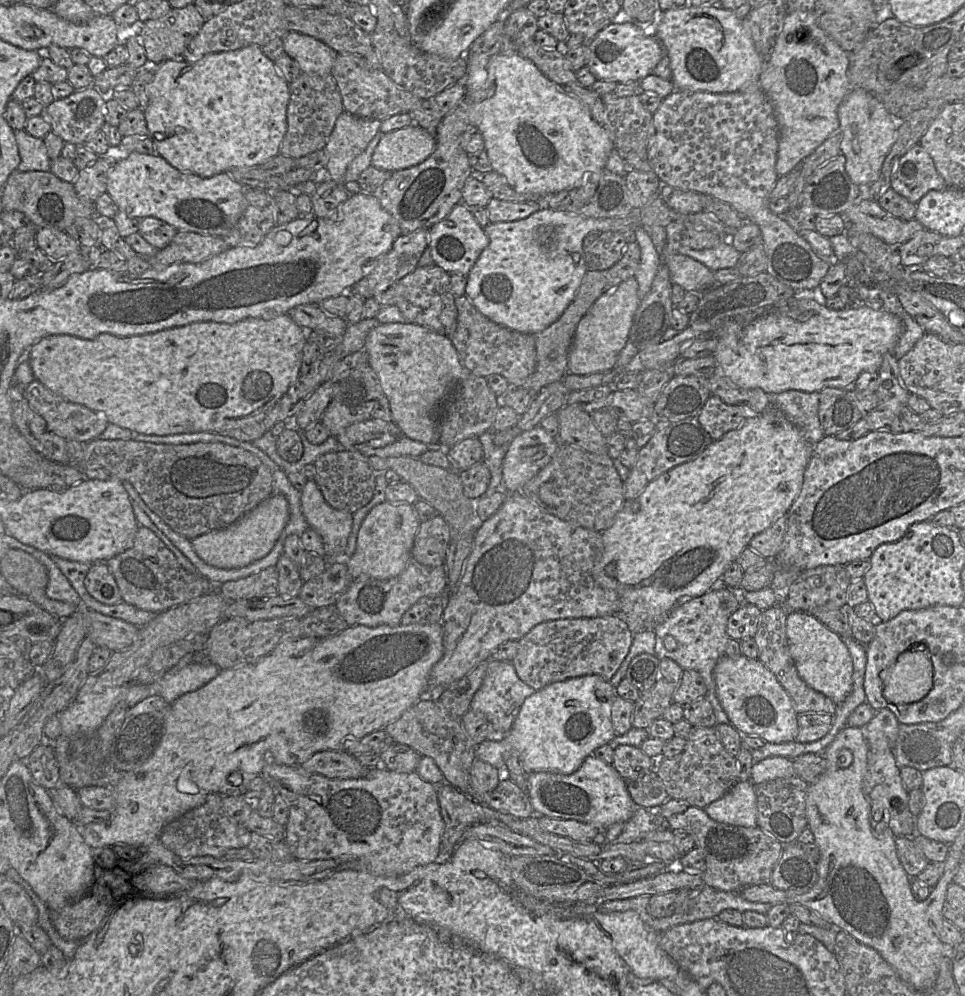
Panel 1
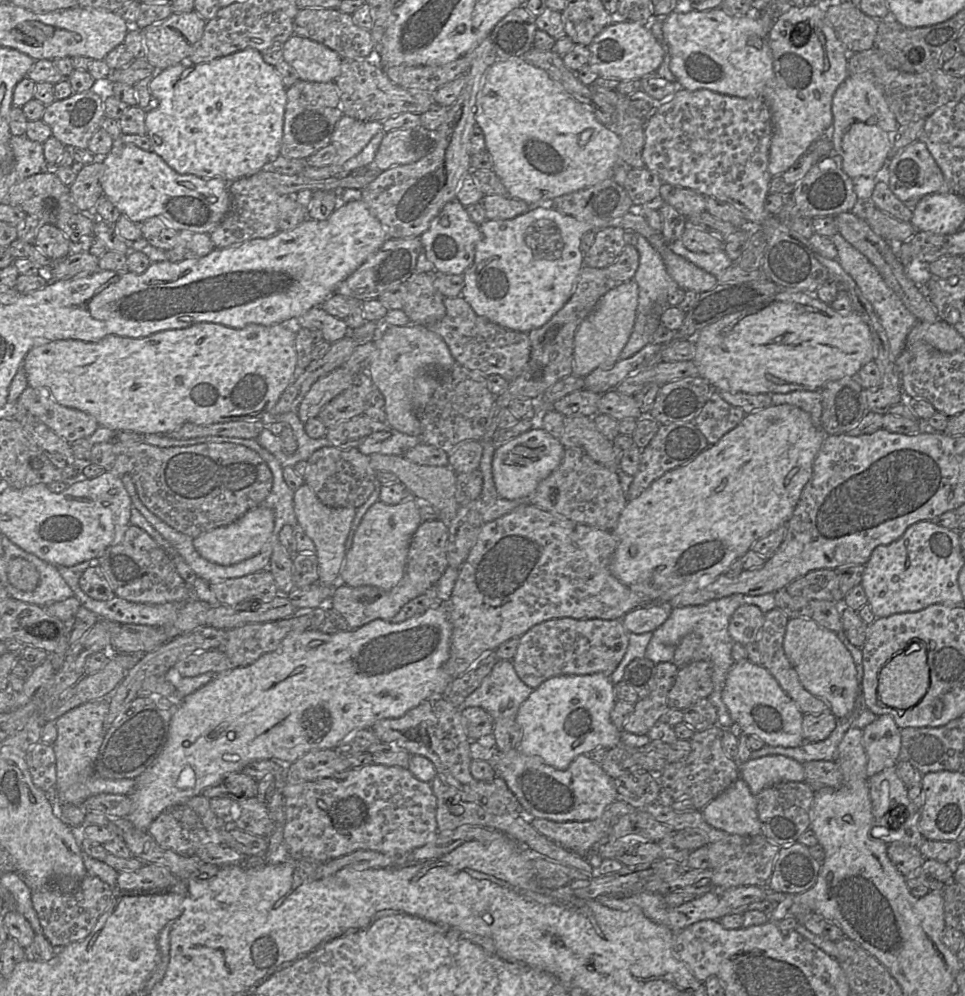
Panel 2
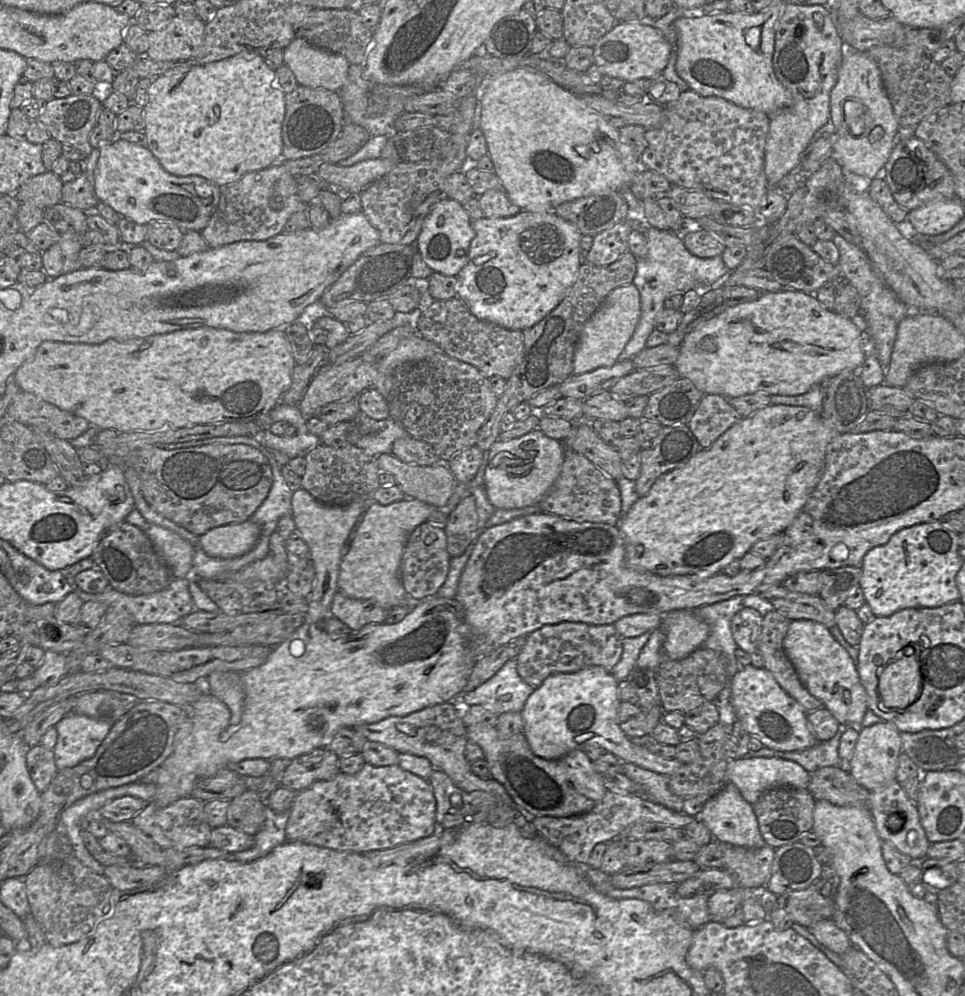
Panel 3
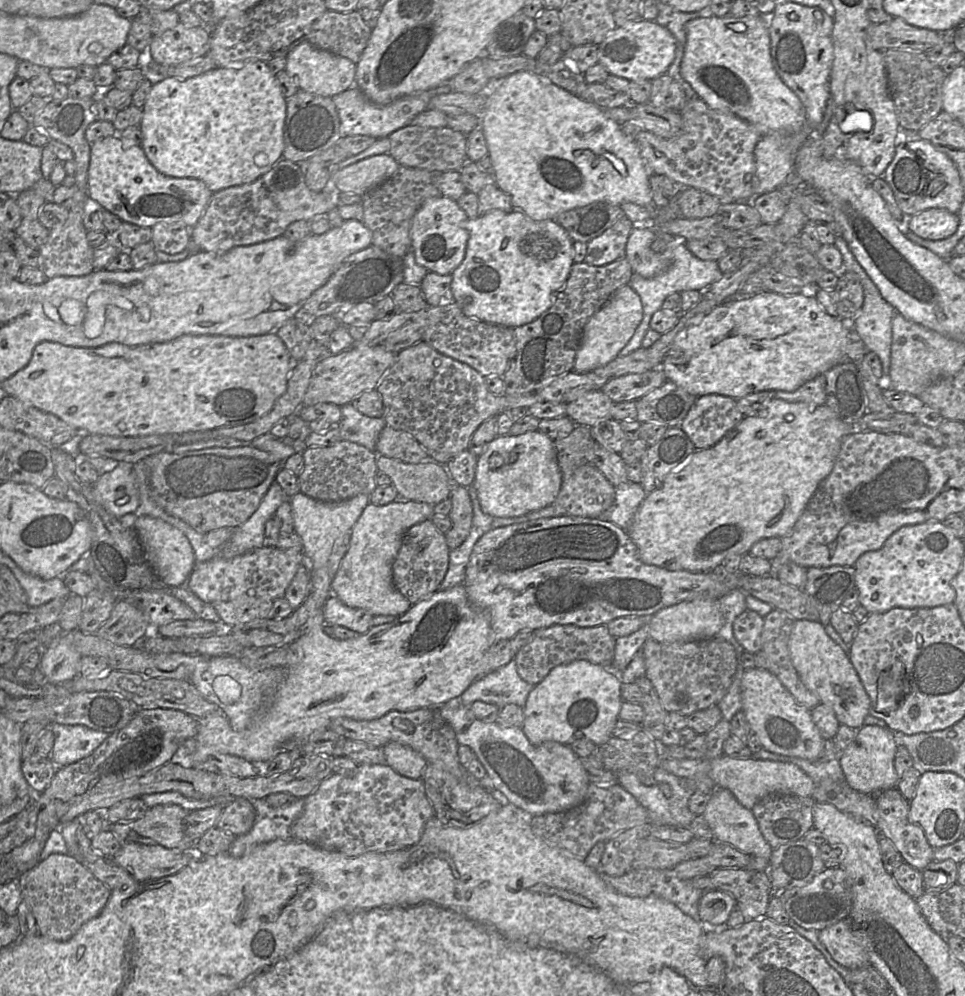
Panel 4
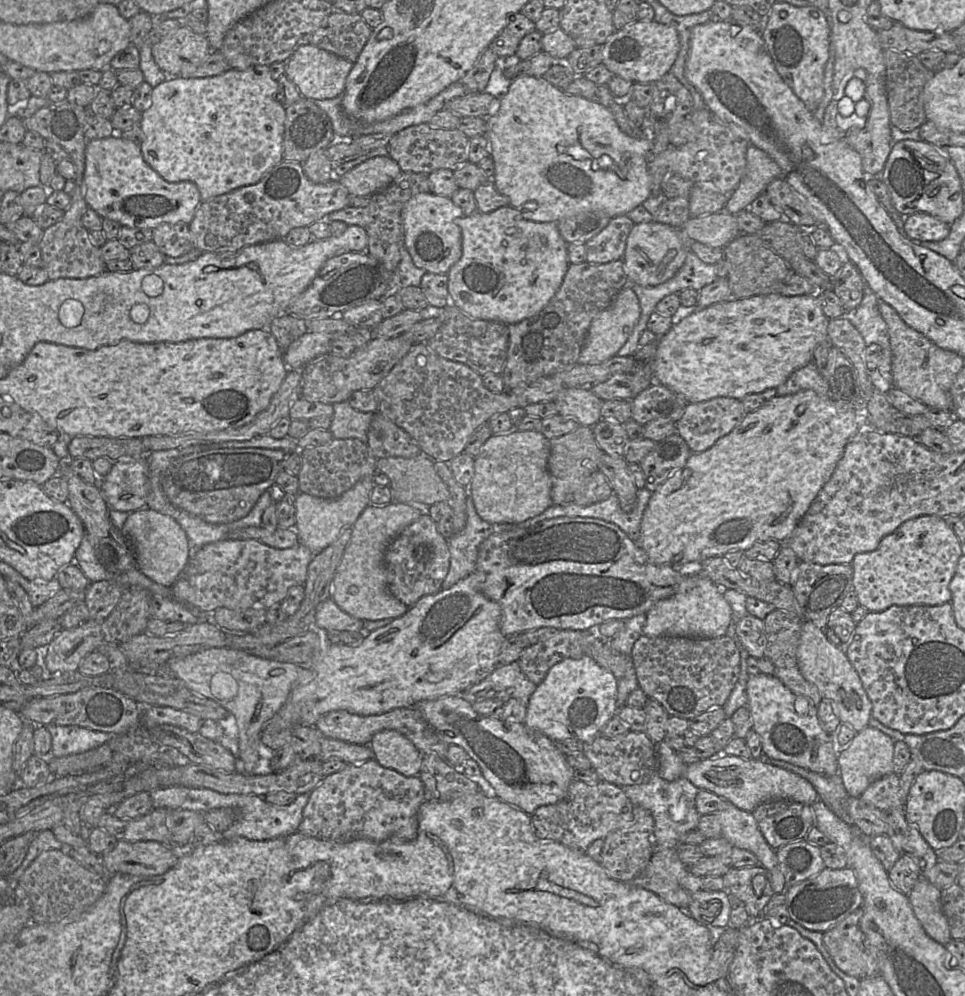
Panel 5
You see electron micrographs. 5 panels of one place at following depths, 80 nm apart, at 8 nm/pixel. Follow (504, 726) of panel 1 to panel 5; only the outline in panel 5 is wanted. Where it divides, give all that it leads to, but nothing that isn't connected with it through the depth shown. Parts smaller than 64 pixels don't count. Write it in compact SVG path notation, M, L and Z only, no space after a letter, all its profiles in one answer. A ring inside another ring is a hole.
M513 661L497 666L483 680L457 695L470 703L490 698L499 699L505 703L508 699L515 698L527 705L536 686L522 672L518 661Z

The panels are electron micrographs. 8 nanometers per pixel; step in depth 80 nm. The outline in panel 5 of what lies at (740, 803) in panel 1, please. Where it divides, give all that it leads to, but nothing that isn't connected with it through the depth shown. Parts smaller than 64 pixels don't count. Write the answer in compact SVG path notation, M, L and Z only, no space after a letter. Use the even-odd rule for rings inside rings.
M726 801L726 808L714 813L721 825L722 837L733 846L752 852L759 864L771 875L774 893L786 891L784 876L781 872L776 852L766 842L753 814Z

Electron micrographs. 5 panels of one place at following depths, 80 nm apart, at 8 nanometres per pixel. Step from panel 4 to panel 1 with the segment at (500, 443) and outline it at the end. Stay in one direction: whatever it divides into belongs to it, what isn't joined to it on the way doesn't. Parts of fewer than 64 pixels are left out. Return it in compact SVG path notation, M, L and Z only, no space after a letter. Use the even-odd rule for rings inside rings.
M540 425L516 435L509 443L503 461L503 490L520 491L521 487L546 466L559 446L559 441Z

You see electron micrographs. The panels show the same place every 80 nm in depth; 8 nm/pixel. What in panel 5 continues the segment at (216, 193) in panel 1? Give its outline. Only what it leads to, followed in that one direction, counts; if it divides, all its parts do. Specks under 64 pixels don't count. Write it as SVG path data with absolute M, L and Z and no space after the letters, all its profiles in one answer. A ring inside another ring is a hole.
M119 133L87 141L85 148L84 199L87 206L102 218L108 218L121 226L138 229L155 229L162 223L183 222L189 225L197 207L202 202L197 186L188 181L165 181L143 159L140 145L122 139Z

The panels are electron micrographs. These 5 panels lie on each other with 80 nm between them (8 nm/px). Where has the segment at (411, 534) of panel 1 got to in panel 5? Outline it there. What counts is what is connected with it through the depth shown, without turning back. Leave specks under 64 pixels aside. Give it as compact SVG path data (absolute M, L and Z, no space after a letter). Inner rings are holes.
M391 502L384 506L369 504L352 526L352 535L331 583L331 599L347 614L361 620L394 619L409 609L389 591L386 581L385 552L391 541L408 525L418 520L424 510L420 506Z

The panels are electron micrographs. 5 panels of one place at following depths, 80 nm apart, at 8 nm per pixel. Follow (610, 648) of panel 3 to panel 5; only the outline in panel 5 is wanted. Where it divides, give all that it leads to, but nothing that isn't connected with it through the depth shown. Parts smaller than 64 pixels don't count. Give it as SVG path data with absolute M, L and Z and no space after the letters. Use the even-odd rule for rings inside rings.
M554 629L539 642L525 647L518 663L525 676L538 685L556 663L584 655L580 646L580 630Z

